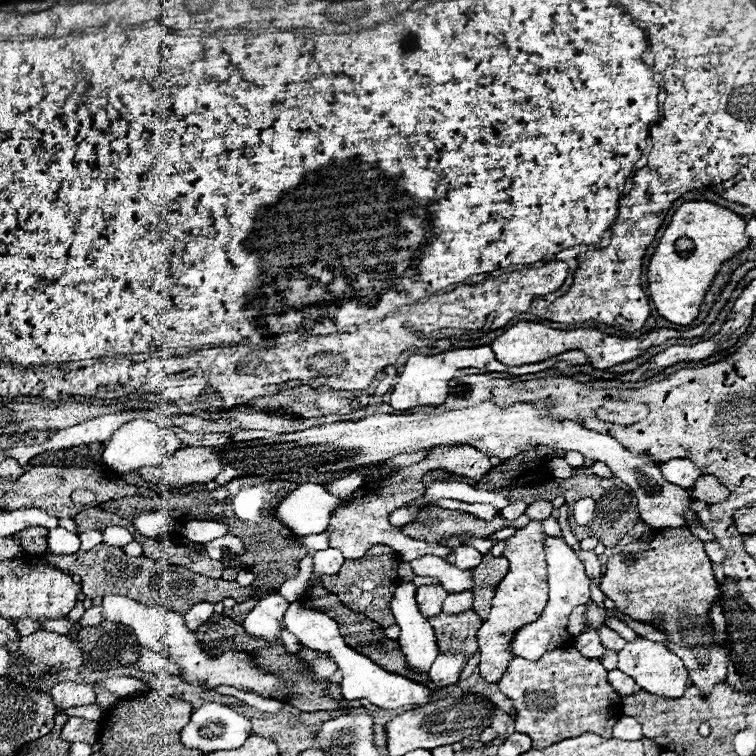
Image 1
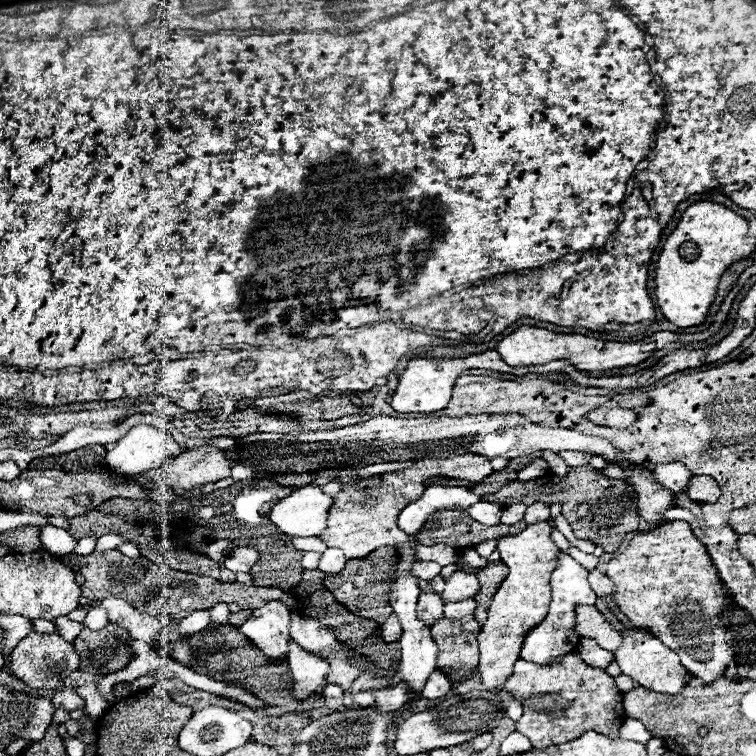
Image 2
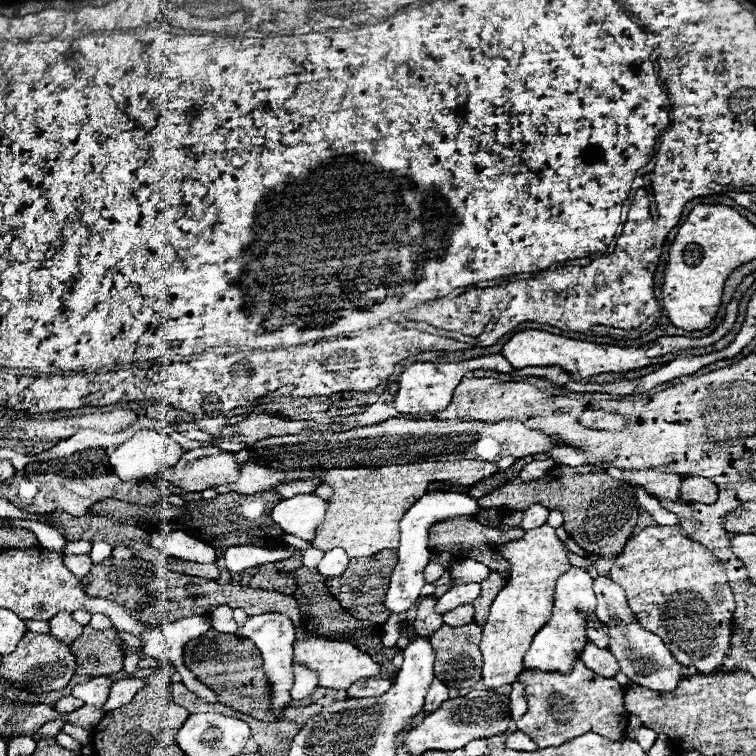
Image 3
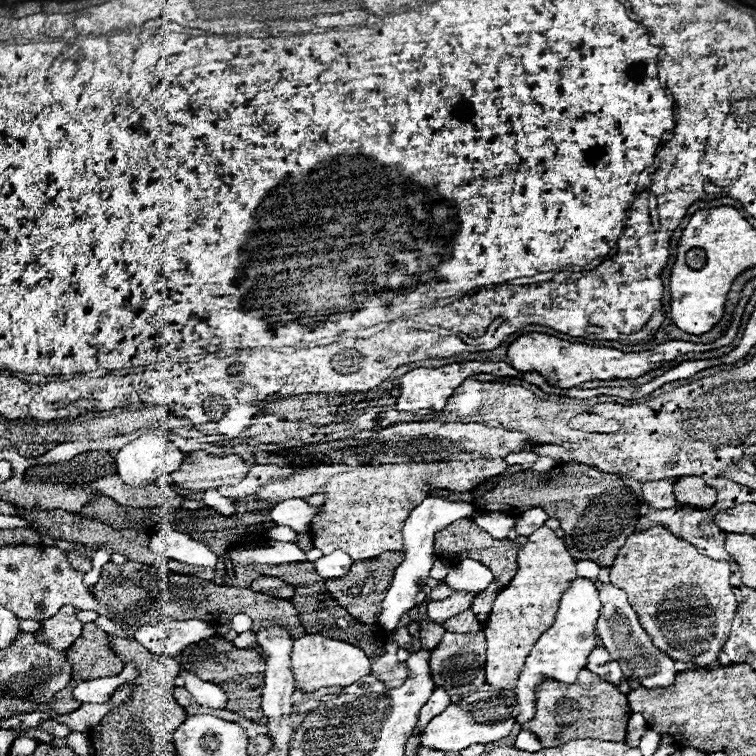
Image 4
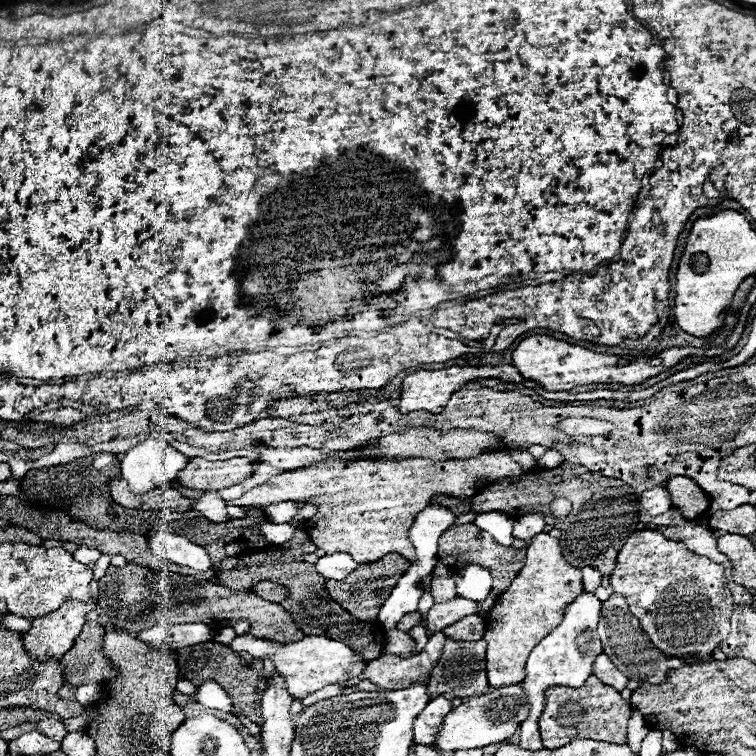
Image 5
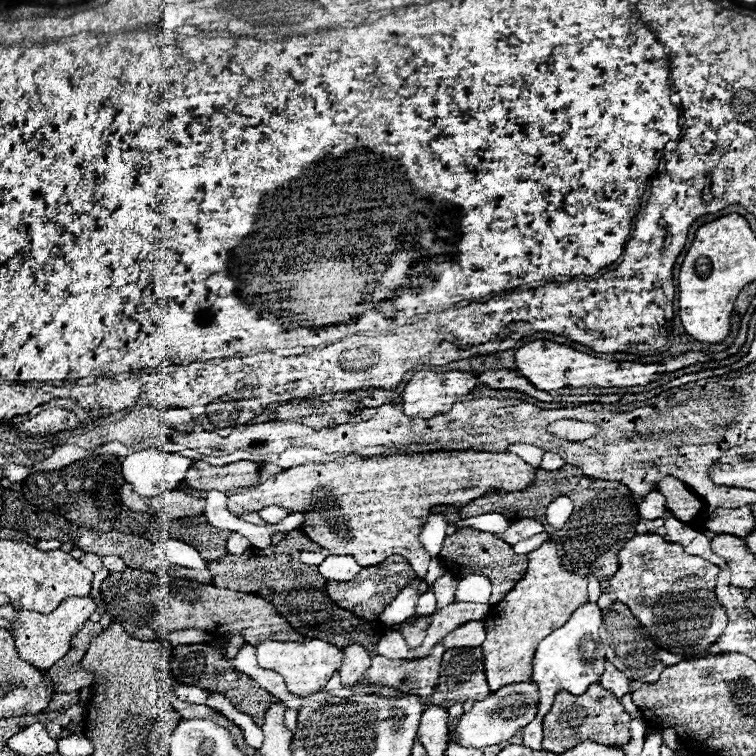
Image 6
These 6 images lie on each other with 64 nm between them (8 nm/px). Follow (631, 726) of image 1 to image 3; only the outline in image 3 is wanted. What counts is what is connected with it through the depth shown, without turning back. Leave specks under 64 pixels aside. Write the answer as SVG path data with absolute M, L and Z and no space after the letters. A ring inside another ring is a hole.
M640 726L640 728L636 728L636 742L648 752L650 748L652 748L652 744L654 744L654 740L656 740L656 732L654 730L650 730L650 728L646 728L646 726Z

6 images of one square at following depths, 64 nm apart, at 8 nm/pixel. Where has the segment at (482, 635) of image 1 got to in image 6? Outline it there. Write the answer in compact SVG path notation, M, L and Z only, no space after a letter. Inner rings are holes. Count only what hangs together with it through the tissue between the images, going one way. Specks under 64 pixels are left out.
M552 540L542 542L542 546L528 554L528 568L524 576L504 596L502 602L492 606L492 622L486 622L486 640L482 648L490 690L528 680L528 658L532 658L536 642L540 642L540 638L546 638L552 630L556 630L556 626L564 626L568 614L572 614L576 606L588 602L586 588L588 582L584 576L572 574L562 566L556 544Z

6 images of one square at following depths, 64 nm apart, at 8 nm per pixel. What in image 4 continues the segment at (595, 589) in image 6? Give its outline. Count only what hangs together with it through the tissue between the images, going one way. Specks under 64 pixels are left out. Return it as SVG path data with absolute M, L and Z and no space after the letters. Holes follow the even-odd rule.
M576 560L575 566L577 568L578 576L588 578L595 583L599 575L599 566L590 560Z

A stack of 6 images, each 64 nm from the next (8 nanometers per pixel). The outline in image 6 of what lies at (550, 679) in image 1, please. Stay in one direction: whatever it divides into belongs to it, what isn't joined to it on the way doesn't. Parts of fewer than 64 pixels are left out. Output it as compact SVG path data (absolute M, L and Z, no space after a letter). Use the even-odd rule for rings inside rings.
M598 682L590 684L588 690L580 696L574 696L570 692L558 692L554 698L552 708L544 716L542 722L544 728L544 750L568 750L568 746L576 746L576 742L594 740L604 742L606 746L624 746L630 740L630 714L624 710L620 700L606 688L602 688Z

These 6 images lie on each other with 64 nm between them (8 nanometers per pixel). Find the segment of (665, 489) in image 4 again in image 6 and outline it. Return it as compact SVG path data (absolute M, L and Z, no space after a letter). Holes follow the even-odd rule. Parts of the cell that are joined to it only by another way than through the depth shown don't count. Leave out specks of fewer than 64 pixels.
M652 490L648 496L644 496L644 500L640 504L640 516L646 520L662 518L662 514L666 512L664 502L666 502L666 498L658 490Z

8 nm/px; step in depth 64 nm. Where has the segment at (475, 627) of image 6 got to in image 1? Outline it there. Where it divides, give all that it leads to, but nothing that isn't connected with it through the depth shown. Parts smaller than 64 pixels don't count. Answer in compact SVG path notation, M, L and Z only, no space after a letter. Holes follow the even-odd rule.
M470 590L464 592L456 592L456 594L448 594L448 598L444 600L442 610L444 612L458 612L458 610L468 610L468 606L472 606L474 596Z

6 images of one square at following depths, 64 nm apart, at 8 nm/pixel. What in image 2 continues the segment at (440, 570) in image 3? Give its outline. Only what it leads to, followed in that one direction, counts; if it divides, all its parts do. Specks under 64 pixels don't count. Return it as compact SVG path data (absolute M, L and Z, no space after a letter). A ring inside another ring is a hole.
M418 560L412 564L412 572L420 578L420 580L430 580L434 576L438 576L442 570L442 566L438 562L432 560Z

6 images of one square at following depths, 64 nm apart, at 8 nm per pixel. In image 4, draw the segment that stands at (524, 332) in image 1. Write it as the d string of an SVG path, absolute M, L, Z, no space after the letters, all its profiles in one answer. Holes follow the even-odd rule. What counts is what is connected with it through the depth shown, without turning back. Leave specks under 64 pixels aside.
M530 332L518 336L508 346L508 360L518 372L540 372L552 386L572 388L588 380L614 380L614 378L638 378L646 372L648 360L652 362L652 350L646 352L620 352L614 348L604 346L588 346L588 344L574 344L568 340L560 340L550 334Z

